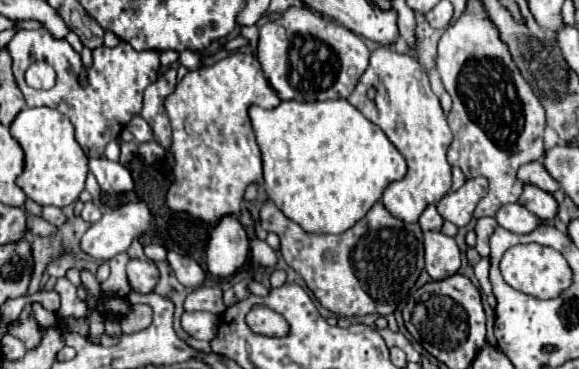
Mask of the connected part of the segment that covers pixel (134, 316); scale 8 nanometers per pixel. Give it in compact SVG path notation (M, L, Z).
M148 304L132 306L132 310L120 320L122 334L134 334L138 330L148 328L150 326L150 316L152 316L152 310L150 310Z

